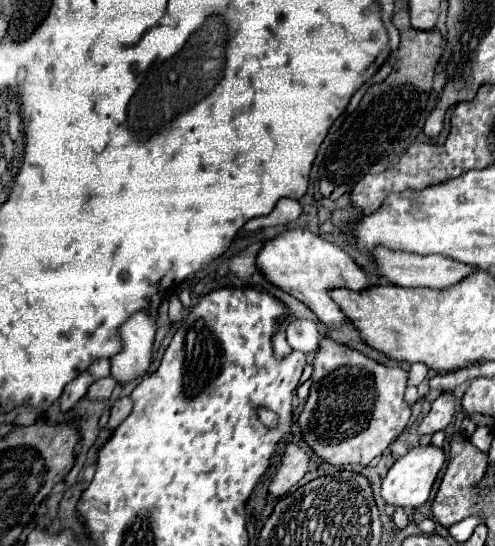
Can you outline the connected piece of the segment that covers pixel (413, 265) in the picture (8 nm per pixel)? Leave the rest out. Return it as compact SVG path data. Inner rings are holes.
M375 248L373 252L375 266L381 276L385 276L391 284L397 286L427 286L427 288L449 288L457 282L461 282L465 276L473 272L473 266L445 258L445 256L417 256L417 254L403 254L403 252L391 252L387 248Z

